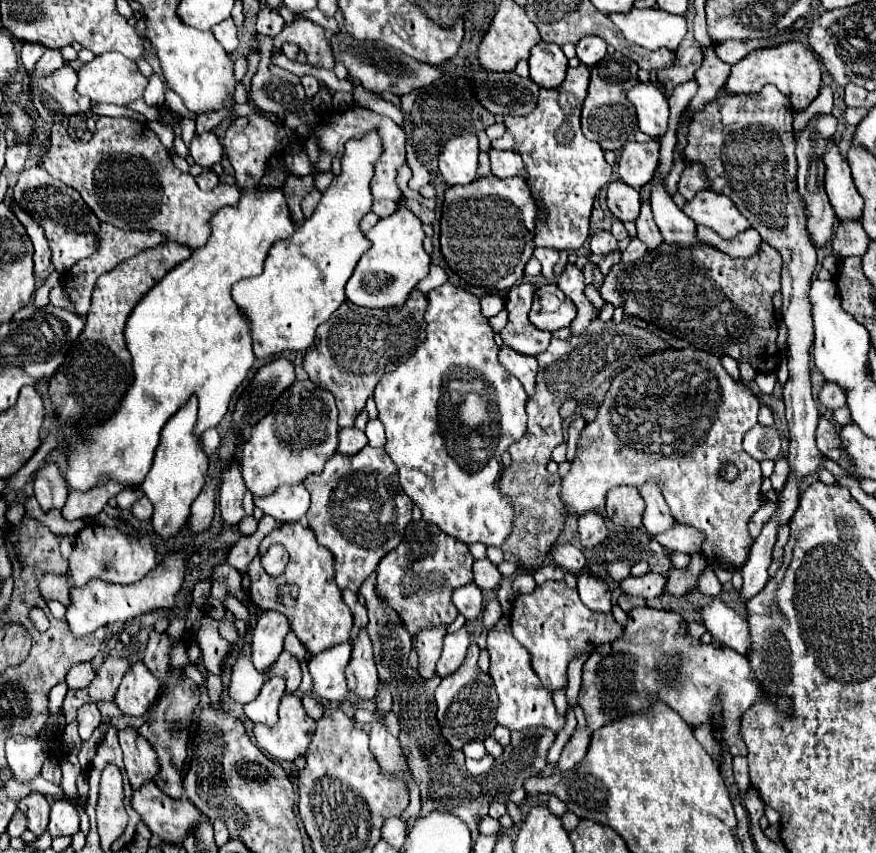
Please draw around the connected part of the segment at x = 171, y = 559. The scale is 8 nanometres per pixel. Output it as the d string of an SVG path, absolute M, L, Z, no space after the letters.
M177 551L163 557L163 561L147 575L143 581L135 585L111 585L103 581L91 581L87 587L79 587L71 591L71 607L67 609L67 623L71 633L77 637L93 633L97 627L113 625L113 623L127 623L135 617L151 613L155 609L173 609L175 595L181 591L185 581L185 561L187 553Z

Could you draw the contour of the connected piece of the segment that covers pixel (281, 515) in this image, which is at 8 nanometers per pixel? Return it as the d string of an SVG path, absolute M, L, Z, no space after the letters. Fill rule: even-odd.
M305 485L279 487L267 497L257 497L255 505L265 513L275 517L281 523L295 523L305 517L309 509L309 493Z

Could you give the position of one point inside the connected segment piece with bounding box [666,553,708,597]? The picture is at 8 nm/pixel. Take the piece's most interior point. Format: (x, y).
(679, 581)

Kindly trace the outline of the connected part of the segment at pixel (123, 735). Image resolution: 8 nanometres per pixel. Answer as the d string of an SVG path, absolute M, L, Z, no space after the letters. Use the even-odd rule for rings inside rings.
M127 727L117 731L119 745L123 749L123 761L125 761L125 771L131 781L133 789L139 789L143 781L153 779L159 771L157 765L157 755L151 749L151 745L137 733L137 729Z

